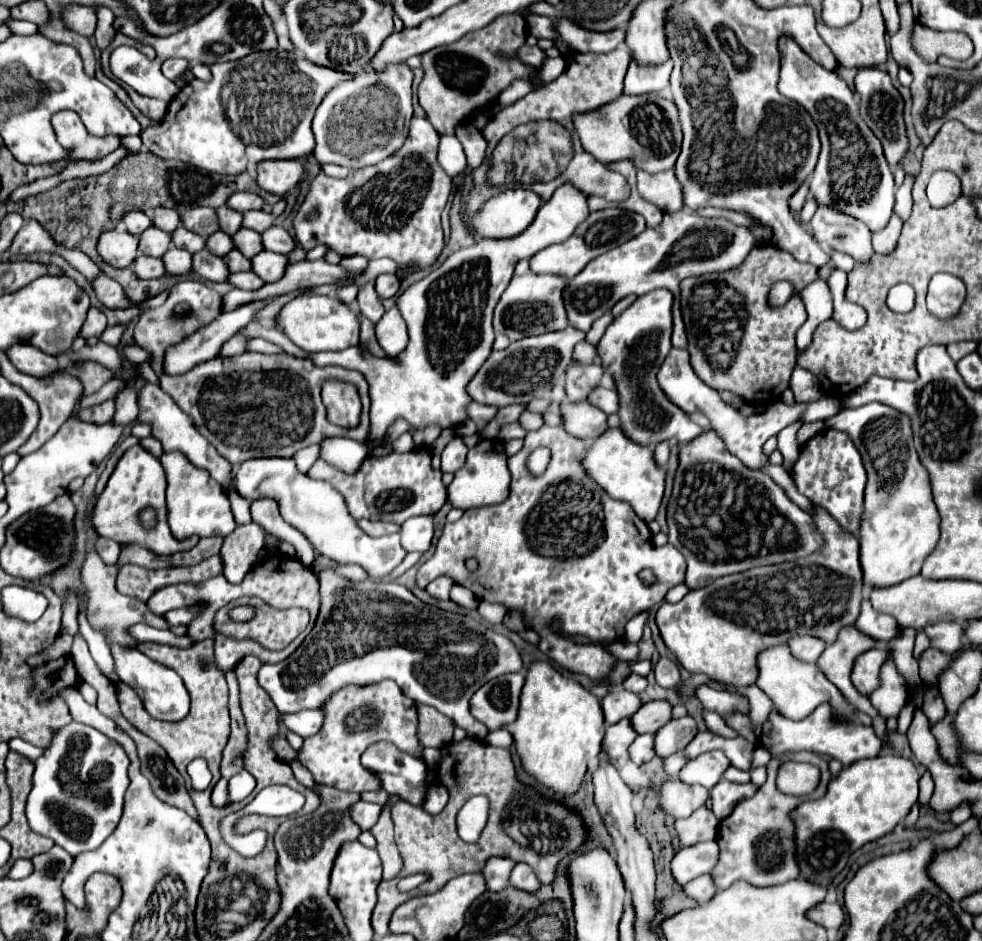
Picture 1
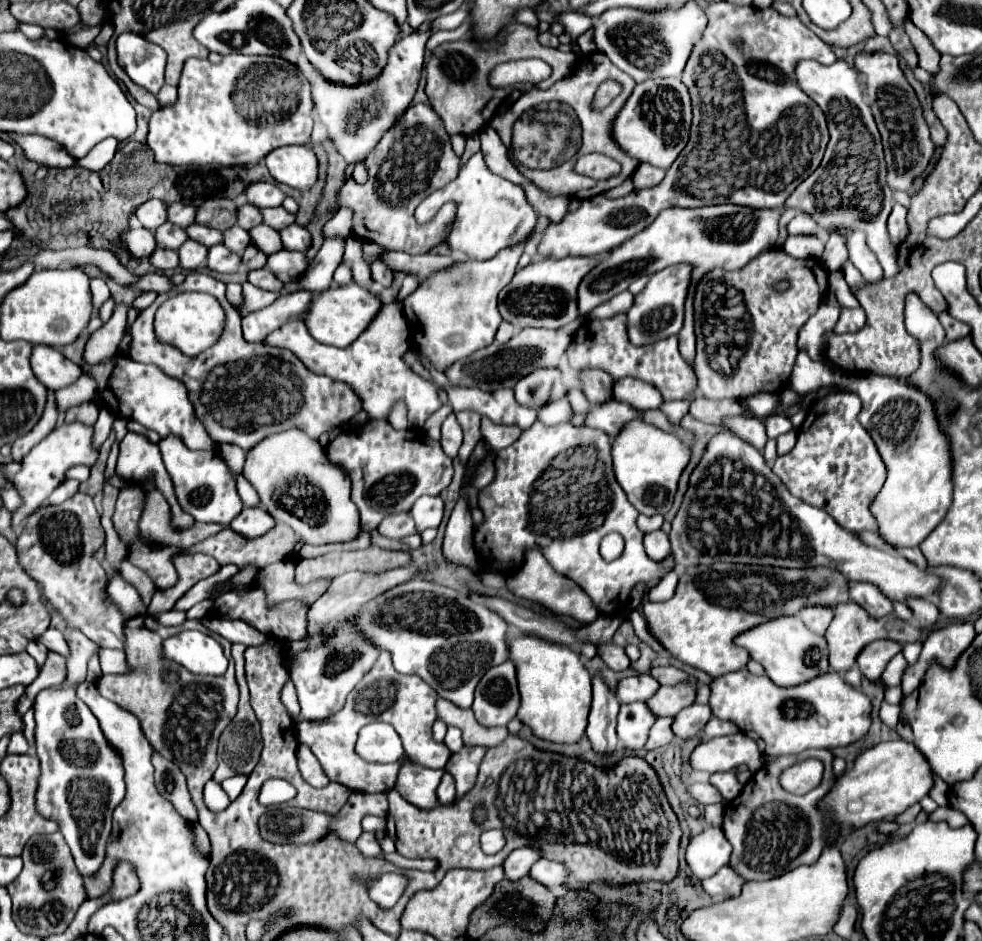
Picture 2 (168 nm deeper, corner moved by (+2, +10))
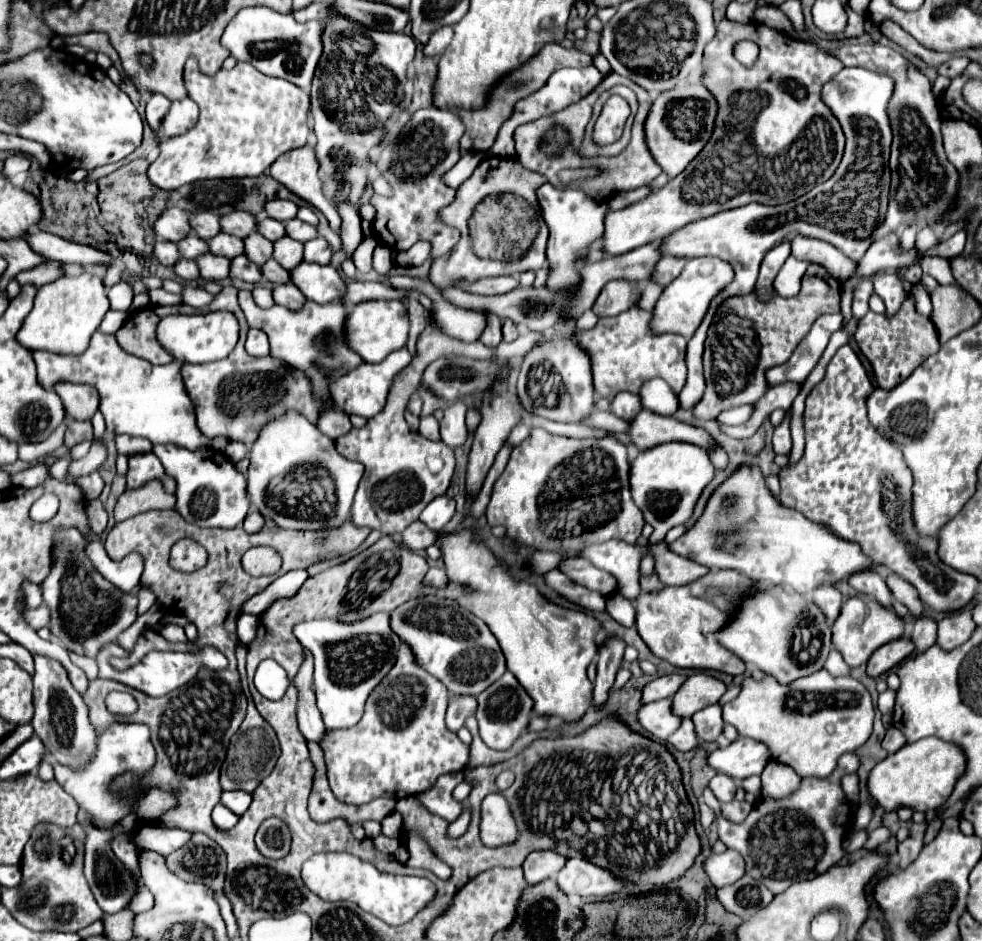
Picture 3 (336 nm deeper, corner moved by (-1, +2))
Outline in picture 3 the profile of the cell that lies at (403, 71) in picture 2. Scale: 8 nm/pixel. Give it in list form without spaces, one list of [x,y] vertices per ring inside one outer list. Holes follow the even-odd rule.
[[[443,26],[443,28],[441,28],[441,30],[437,30],[435,34],[431,34],[429,42],[427,42],[427,44],[425,44],[425,48],[423,48],[423,54],[425,54],[425,56],[443,54],[443,52],[445,52],[445,48],[449,46],[451,38],[453,38],[453,28],[451,28],[451,26]]]

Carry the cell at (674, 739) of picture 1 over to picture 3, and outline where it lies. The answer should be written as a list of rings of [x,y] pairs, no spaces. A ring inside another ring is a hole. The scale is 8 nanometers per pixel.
[[[713,704],[703,708],[701,712],[693,714],[693,724],[695,724],[695,734],[703,742],[715,742],[723,730],[723,718],[721,718],[721,706]]]

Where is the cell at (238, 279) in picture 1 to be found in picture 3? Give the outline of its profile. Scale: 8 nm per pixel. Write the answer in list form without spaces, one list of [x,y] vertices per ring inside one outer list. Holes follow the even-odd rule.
[[[291,282],[287,284],[273,284],[271,286],[273,292],[273,300],[279,306],[285,306],[289,310],[299,310],[305,302],[305,296],[301,294],[301,290],[297,290],[297,286],[293,286]]]

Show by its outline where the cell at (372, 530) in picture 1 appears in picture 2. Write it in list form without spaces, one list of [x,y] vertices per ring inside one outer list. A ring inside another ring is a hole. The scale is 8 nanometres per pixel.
[[[400,512],[400,514],[390,514],[382,520],[382,524],[378,526],[378,532],[386,538],[394,538],[394,540],[402,540],[410,534],[416,534],[416,526],[412,520],[410,512]]]

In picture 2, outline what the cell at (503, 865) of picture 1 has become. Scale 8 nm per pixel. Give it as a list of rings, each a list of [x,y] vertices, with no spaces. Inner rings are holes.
[[[524,846],[524,848],[518,848],[514,850],[506,862],[502,864],[504,866],[504,872],[506,872],[506,878],[508,880],[518,880],[518,878],[524,878],[528,876],[530,872],[530,866],[534,862],[538,862],[542,858],[542,854],[536,850],[536,848],[530,848],[530,846]]]

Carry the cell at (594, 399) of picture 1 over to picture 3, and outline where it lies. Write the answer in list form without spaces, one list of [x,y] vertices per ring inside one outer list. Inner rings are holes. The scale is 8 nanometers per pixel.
[[[659,378],[645,382],[639,390],[639,398],[641,398],[641,406],[645,410],[651,410],[661,416],[673,416],[679,408],[677,396],[669,390],[667,382],[661,382]]]

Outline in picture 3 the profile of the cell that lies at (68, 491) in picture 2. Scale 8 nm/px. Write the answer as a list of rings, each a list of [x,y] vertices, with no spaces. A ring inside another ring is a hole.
[[[45,494],[41,496],[33,508],[31,508],[31,518],[35,522],[45,522],[45,520],[51,520],[55,514],[57,514],[57,508],[59,508],[59,500],[55,494]]]

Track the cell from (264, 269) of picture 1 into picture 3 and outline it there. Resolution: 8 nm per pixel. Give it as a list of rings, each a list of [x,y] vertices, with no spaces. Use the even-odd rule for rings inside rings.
[[[301,262],[289,270],[289,274],[291,282],[305,294],[305,298],[317,304],[329,304],[345,292],[345,280],[333,266]]]

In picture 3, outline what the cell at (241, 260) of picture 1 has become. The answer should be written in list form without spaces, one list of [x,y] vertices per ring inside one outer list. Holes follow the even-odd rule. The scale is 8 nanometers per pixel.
[[[267,260],[267,262],[261,266],[261,272],[263,272],[263,278],[267,278],[267,280],[273,282],[273,284],[289,282],[289,272],[287,272],[285,268],[281,268],[275,260]]]

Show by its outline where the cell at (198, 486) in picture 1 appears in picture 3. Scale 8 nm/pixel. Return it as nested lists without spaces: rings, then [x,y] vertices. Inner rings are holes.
[[[163,444],[153,446],[153,452],[161,460],[165,472],[177,482],[177,506],[175,510],[195,526],[203,528],[235,528],[241,526],[247,512],[247,480],[245,476],[227,460],[223,452],[191,452],[181,446]]]

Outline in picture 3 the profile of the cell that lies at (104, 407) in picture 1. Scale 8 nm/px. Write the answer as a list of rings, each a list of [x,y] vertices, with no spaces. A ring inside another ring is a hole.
[[[71,420],[65,432],[65,446],[75,446],[81,440],[93,440],[91,420]]]

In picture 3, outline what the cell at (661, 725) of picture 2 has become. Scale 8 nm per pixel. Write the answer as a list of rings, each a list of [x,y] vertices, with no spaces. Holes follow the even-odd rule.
[[[685,718],[681,722],[681,726],[667,738],[667,742],[679,752],[687,752],[687,750],[697,748],[699,740],[697,740],[697,736],[693,736],[693,722],[691,722],[691,718]]]

